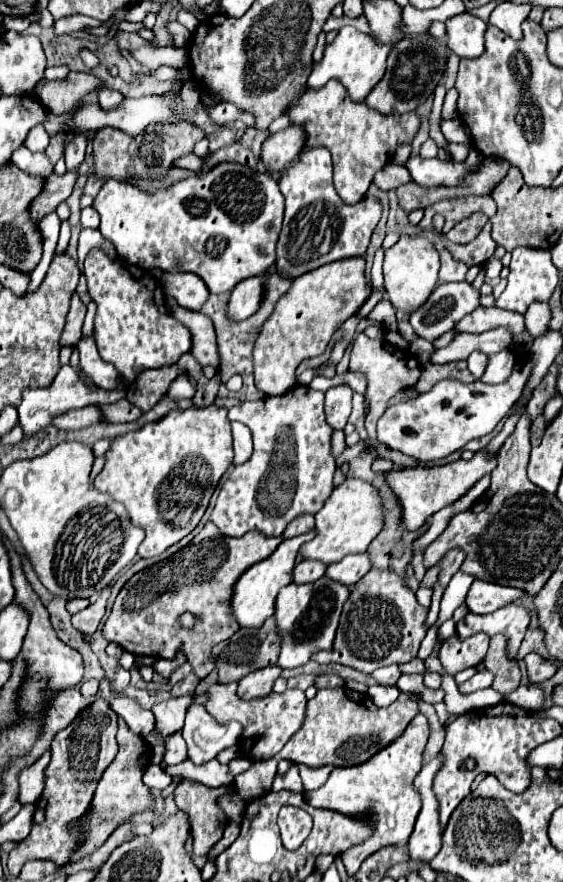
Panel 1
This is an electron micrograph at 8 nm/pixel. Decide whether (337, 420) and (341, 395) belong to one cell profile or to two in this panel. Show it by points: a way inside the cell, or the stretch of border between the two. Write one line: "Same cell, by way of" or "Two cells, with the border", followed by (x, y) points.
Same cell, by way of (343, 408)

